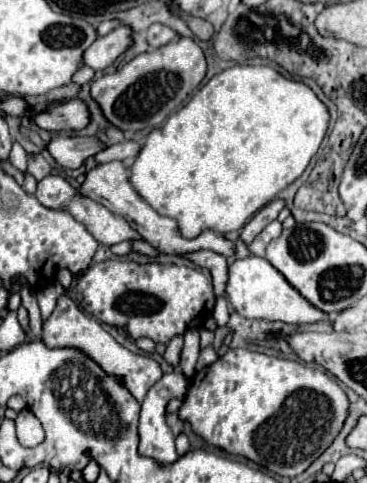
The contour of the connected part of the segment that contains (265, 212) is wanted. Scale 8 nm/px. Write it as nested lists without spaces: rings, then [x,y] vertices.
[[[274,199],[274,201],[270,201],[266,207],[262,207],[262,209],[244,225],[244,229],[242,229],[242,233],[240,233],[240,239],[244,241],[244,245],[250,245],[252,239],[254,239],[270,221],[274,221],[274,219],[278,217],[278,213],[280,213],[282,207],[284,207],[284,201],[282,201],[282,199]]]

